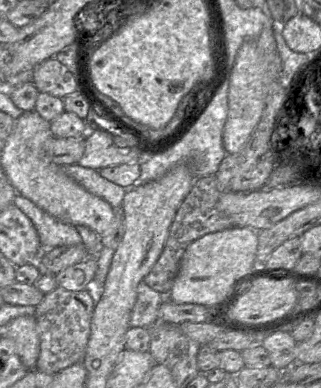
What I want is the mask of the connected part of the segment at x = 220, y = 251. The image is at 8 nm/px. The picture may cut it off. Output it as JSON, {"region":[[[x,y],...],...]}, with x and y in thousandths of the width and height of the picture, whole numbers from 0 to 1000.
{"region":[[[720,585],[651,601],[579,639],[542,732],[517,763],[551,784],[623,784],[639,791],[685,778],[723,729],[798,686],[804,598],[779,585]]]}

